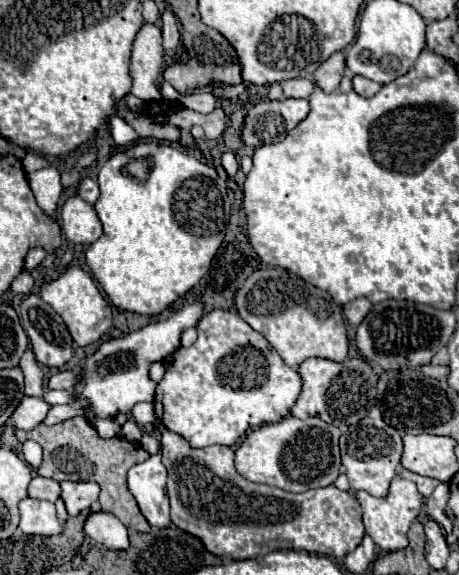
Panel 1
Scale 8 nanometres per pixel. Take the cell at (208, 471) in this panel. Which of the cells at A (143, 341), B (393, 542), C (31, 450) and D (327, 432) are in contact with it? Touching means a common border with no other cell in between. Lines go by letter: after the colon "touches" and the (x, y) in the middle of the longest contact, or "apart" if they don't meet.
A: apart
B: touches (361, 512)
C: apart
D: touches (272, 485)

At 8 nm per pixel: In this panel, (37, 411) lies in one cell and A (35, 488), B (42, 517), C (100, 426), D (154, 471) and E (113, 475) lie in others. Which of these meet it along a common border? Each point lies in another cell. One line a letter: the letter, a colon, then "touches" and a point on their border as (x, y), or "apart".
A: apart
B: apart
C: apart
D: apart
E: touches (29, 429)

